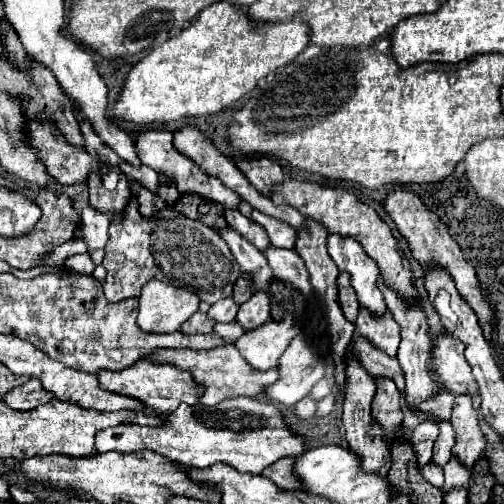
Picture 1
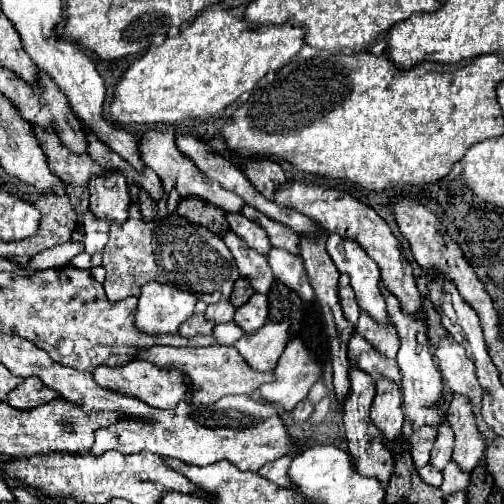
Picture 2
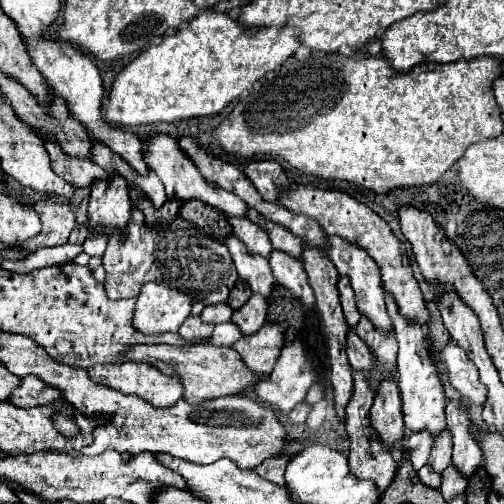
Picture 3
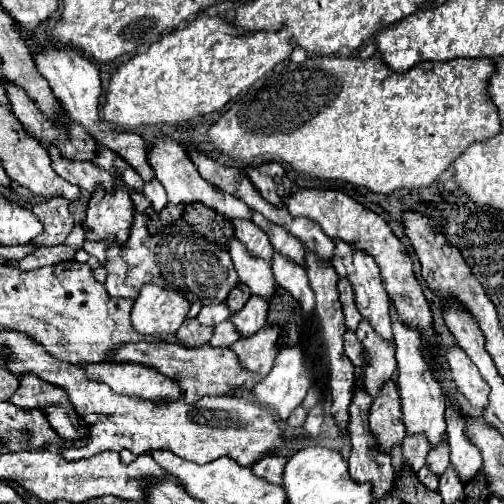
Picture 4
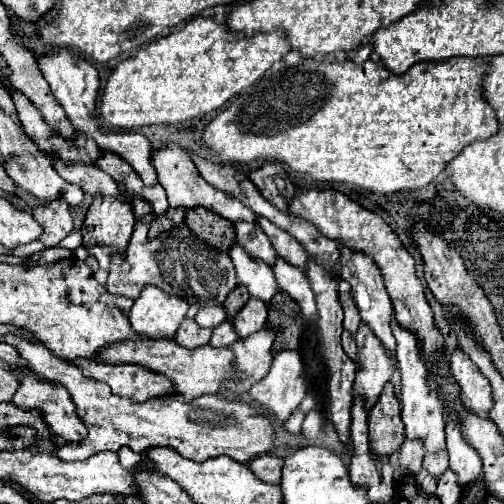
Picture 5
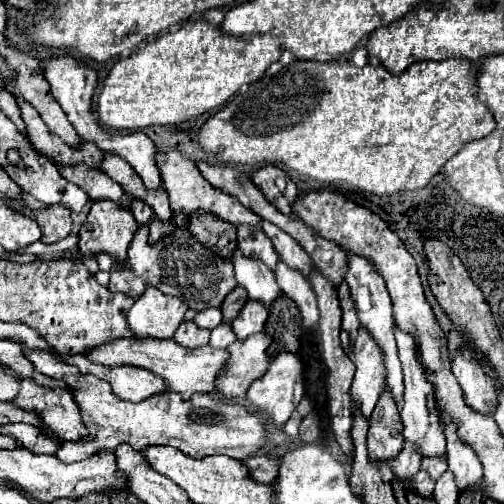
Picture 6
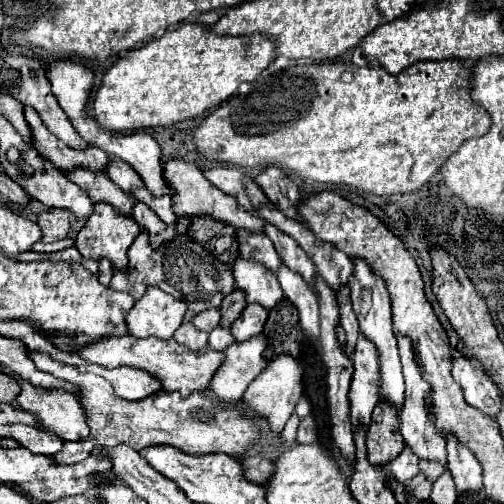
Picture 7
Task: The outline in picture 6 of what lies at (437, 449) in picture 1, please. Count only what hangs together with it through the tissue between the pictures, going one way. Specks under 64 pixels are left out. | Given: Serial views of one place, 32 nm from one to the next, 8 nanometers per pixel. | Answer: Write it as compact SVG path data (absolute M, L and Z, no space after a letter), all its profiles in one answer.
M432 458L422 460L422 470L426 470L432 480L436 480L440 474L444 474L446 468L448 468L446 460L432 460Z

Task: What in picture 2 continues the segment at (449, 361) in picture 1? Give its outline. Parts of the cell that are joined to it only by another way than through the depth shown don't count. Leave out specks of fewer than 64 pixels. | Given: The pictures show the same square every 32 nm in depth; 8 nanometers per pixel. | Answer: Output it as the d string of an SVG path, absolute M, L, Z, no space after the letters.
M450 336L440 344L436 350L438 368L446 380L446 384L452 388L452 392L470 398L472 404L480 404L484 390L480 382L476 380L476 368L472 366L472 360L468 360L464 348L456 344Z

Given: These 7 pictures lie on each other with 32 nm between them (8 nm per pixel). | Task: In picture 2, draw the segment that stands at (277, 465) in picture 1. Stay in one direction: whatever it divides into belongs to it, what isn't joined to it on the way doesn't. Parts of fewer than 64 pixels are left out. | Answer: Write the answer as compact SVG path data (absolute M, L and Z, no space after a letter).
M282 456L280 460L272 460L272 462L266 462L258 474L268 478L270 482L278 484L278 486L284 486L288 488L288 478L286 478L286 470L288 470L288 464L292 462L292 456Z

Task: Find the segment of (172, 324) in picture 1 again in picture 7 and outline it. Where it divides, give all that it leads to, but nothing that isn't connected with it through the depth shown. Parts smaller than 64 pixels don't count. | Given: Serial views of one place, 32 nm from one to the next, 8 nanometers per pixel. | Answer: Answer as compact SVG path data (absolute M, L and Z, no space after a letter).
M148 288L126 316L128 334L136 338L172 338L180 328L184 314L186 304L182 300L176 300L160 288Z

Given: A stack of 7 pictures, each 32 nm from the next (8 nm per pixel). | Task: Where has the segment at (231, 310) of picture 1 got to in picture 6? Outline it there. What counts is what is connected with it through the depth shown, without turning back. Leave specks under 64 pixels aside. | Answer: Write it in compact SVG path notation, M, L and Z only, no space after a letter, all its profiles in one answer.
M206 308L206 310L202 310L202 312L196 314L194 322L196 322L198 328L214 330L222 322L222 312L218 308Z

